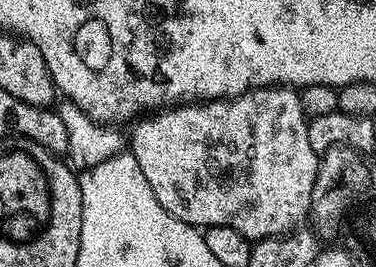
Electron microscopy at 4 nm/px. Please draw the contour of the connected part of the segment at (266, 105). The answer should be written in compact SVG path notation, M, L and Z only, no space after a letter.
M266 85L237 97L181 103L141 116L131 126L130 152L142 167L155 198L170 215L197 227L232 225L234 231L242 231L255 243L263 237L279 237L309 216L320 157L310 147L308 123L295 88Z

